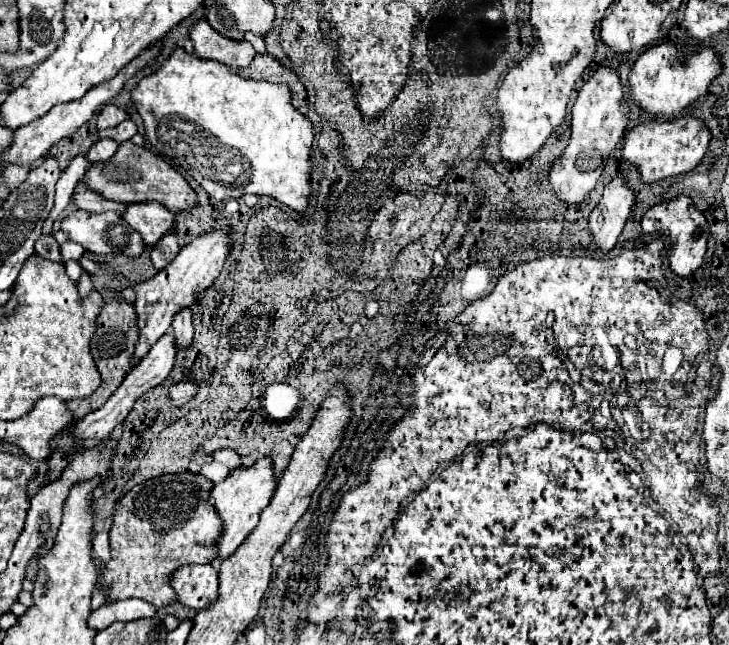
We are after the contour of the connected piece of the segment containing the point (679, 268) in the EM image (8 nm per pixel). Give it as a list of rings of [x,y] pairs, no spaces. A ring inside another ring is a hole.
[[[685,195],[655,205],[651,207],[643,219],[641,219],[641,227],[645,233],[665,233],[669,237],[669,247],[667,247],[667,257],[669,257],[669,267],[675,275],[679,277],[689,277],[693,275],[701,265],[703,265],[703,257],[705,257],[705,245],[707,245],[707,237],[709,237],[709,227],[707,221],[703,217],[701,211],[695,209],[693,201]]]

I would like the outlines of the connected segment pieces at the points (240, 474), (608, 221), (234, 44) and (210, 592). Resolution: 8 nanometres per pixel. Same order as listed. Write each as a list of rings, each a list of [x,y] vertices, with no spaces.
[[[261,459],[251,467],[241,467],[241,469],[231,471],[225,481],[217,483],[211,489],[211,499],[213,499],[215,511],[223,521],[223,531],[221,531],[219,539],[215,541],[219,561],[227,559],[245,541],[245,537],[255,529],[255,525],[259,523],[261,511],[269,505],[269,499],[275,493],[275,485],[277,485],[277,477],[273,473],[271,461]]]
[[[615,177],[603,191],[601,201],[593,209],[589,217],[589,231],[593,241],[603,253],[609,253],[617,237],[623,231],[623,225],[631,213],[631,207],[635,203],[633,191],[625,185],[623,177]]]
[[[199,19],[191,25],[189,39],[193,41],[195,53],[201,59],[217,59],[233,69],[247,67],[255,57],[255,49],[249,41],[221,37],[221,33],[217,33],[207,19]]]
[[[211,563],[183,565],[171,575],[169,583],[177,593],[177,601],[187,607],[203,609],[217,597],[217,569]]]

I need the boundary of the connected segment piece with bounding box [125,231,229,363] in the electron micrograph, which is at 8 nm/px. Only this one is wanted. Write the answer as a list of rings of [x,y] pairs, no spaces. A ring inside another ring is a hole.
[[[209,231],[197,237],[195,241],[191,241],[189,245],[185,245],[179,251],[179,255],[165,269],[161,269],[155,277],[147,281],[139,281],[139,283],[131,283],[131,281],[125,283],[133,287],[135,291],[133,305],[137,311],[137,327],[139,327],[139,343],[135,347],[133,363],[141,361],[141,357],[151,349],[151,345],[159,341],[161,335],[167,333],[175,311],[185,305],[191,305],[197,299],[197,295],[201,295],[201,291],[205,291],[211,285],[211,281],[221,273],[227,253],[229,253],[227,231]]]

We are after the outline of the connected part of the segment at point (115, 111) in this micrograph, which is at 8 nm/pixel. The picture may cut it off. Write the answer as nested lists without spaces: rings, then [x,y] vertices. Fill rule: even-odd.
[[[109,103],[97,115],[97,129],[103,131],[103,129],[109,129],[109,127],[115,127],[115,125],[119,125],[125,119],[127,119],[127,113],[121,107]]]

